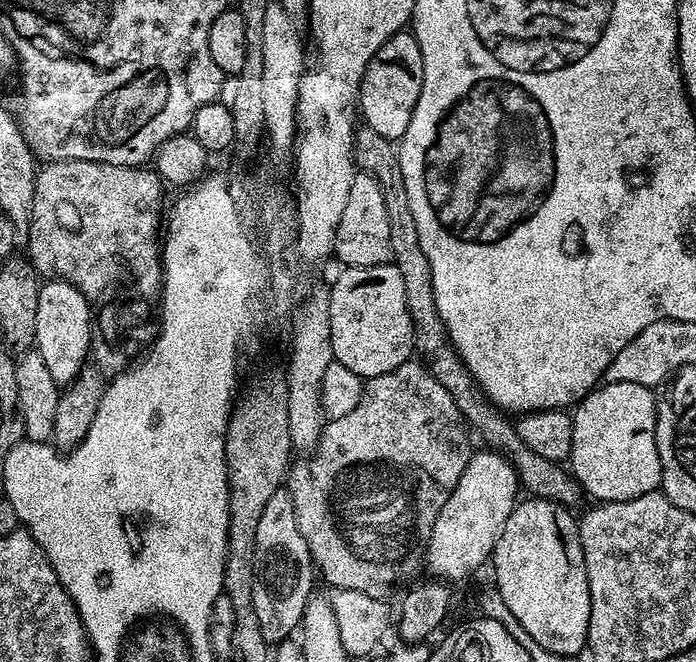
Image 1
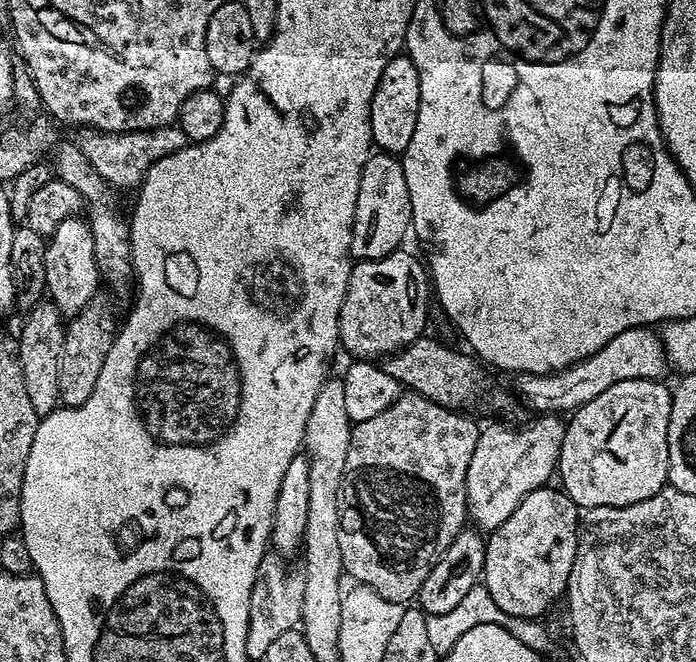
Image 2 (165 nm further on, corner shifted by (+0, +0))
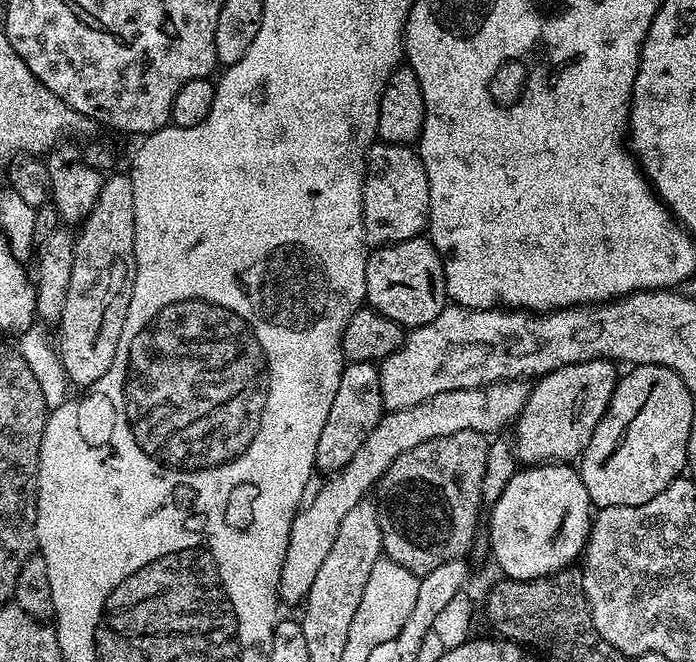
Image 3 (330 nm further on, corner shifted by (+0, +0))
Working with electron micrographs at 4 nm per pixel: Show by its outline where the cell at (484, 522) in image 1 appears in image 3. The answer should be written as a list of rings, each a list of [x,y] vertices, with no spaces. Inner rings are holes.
[[[587,360],[547,372],[527,393],[515,421],[514,451],[521,465],[535,466],[548,461],[568,462],[579,457],[598,422],[608,409],[616,389],[617,365],[610,360]]]

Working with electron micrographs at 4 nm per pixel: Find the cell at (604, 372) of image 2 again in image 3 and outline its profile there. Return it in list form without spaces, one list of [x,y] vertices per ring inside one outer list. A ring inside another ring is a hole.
[[[505,380],[499,384],[490,384],[487,388],[438,394],[422,404],[398,412],[385,411],[362,446],[358,446],[354,458],[350,458],[350,462],[346,462],[346,466],[331,478],[325,479],[328,481],[321,486],[320,493],[312,501],[309,499],[297,512],[290,526],[290,538],[280,567],[279,599],[283,603],[285,600],[288,604],[299,605],[307,597],[322,561],[326,554],[330,554],[330,546],[334,546],[334,538],[338,538],[338,526],[342,518],[346,518],[346,514],[373,491],[394,460],[414,450],[414,446],[422,446],[422,442],[446,438],[459,432],[489,434],[506,427],[508,420],[510,424],[519,417],[526,399],[525,389],[520,387],[521,381]]]

